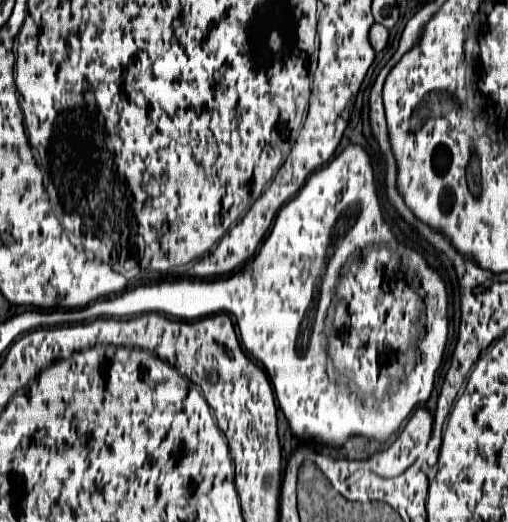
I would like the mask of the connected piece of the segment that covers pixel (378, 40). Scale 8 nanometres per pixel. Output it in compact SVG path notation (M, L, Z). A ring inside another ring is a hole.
M378 24L372 26L372 30L370 30L370 42L372 42L372 46L374 46L376 52L380 52L380 50L386 48L386 44L388 44L388 36L390 36L388 28L378 26Z

